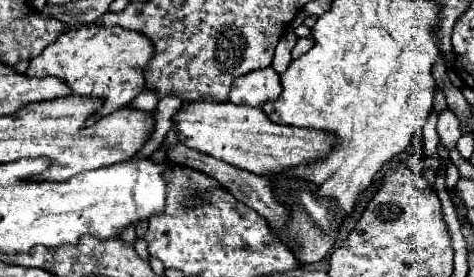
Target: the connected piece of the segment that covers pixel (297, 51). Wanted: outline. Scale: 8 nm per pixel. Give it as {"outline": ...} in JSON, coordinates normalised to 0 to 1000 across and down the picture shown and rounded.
{"outline":[[[650,130],[650,137],[629,137],[624,166],[616,173],[616,209],[620,209],[620,217],[624,217],[624,209],[633,209],[633,202],[637,202],[637,195],[646,195],[658,166],[662,166],[658,130]]]}

